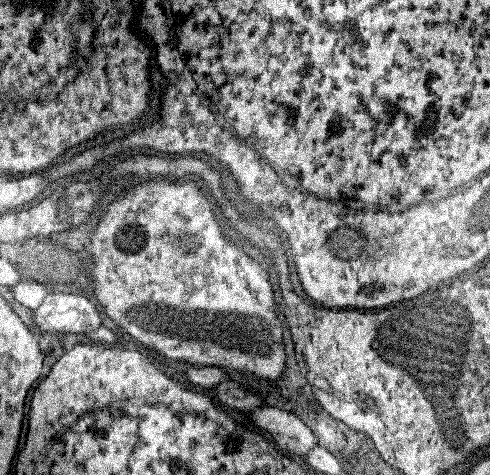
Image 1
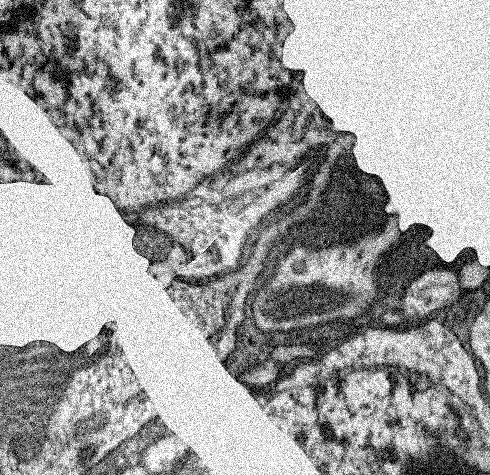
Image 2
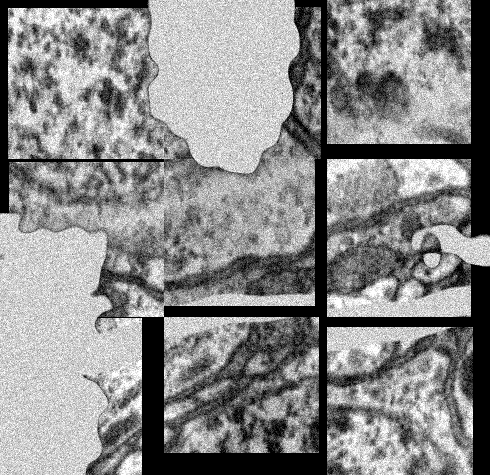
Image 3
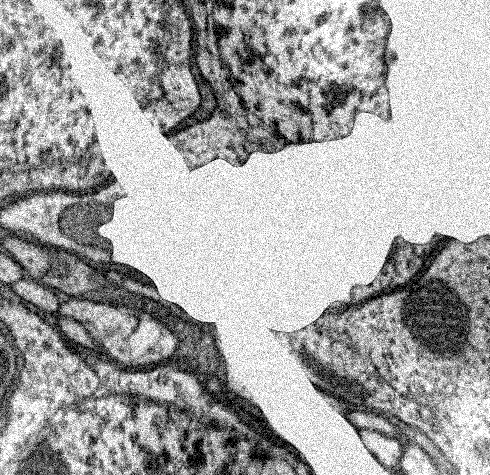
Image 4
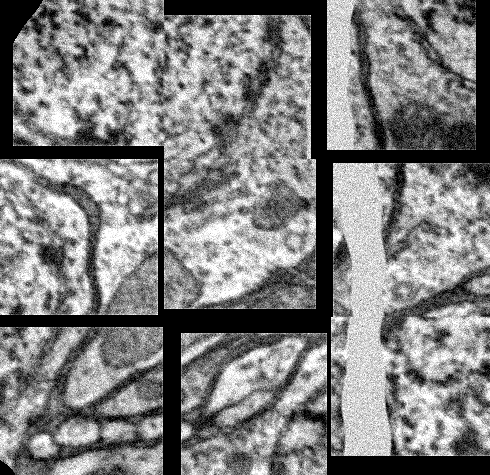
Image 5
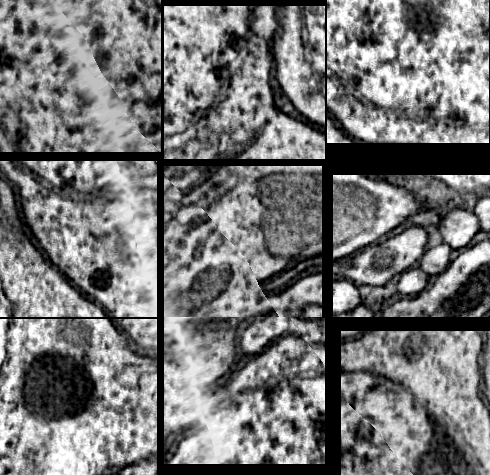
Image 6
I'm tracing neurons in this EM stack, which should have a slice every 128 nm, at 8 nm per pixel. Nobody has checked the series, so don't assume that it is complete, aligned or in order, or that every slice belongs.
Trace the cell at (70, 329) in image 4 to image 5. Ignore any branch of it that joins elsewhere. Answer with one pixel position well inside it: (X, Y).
(247, 409)

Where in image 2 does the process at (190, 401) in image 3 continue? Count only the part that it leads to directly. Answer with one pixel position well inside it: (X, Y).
(259, 378)

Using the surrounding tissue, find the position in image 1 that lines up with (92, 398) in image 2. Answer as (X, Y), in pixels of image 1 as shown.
(389, 393)

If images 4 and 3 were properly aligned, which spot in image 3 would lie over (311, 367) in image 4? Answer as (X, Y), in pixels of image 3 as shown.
(200, 370)

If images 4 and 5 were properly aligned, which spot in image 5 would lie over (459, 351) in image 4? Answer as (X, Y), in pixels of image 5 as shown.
(468, 140)

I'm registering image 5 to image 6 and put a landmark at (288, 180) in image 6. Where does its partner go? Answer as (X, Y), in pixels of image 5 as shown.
(148, 260)

